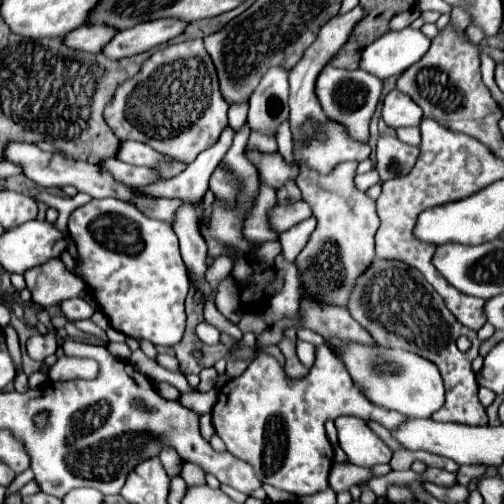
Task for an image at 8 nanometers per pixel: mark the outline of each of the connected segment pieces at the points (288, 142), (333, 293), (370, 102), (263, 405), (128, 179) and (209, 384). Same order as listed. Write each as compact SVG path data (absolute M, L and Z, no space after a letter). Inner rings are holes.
M284 122L282 128L278 130L276 142L278 142L278 154L284 158L284 162L296 166L296 160L292 160L292 134L290 134L288 122Z
M344 162L328 176L320 176L306 164L300 164L300 176L296 178L302 199L308 202L318 220L306 248L296 258L296 266L310 296L326 304L346 306L356 278L374 260L374 234L380 220L376 214L376 202L354 186L356 166L356 162Z
M326 66L316 82L316 96L322 104L322 110L328 120L336 120L338 124L346 124L344 128L350 132L352 140L360 140L362 144L368 144L368 126L372 120L372 114L380 102L382 96L382 80L364 72L364 70L342 70L334 66ZM352 116L370 116L370 120L364 122L364 118L352 118Z
M325 344L316 348L316 358L312 368L304 378L288 378L280 362L268 354L260 354L238 378L226 382L218 392L218 402L212 408L212 422L216 434L224 440L228 452L248 464L252 464L256 476L278 490L284 490L296 496L313 495L328 488L328 472L332 468L334 452L324 432L324 422L334 420L338 416L358 416L364 420L376 420L386 428L396 428L406 416L396 414L392 410L384 410L380 406L370 404L352 384L348 370L344 364L328 350Z
M116 158L100 162L100 170L112 174L112 178L116 182L128 184L128 186L146 186L146 184L154 184L154 182L160 180L156 176L156 172L152 172L152 168L130 166L130 164L124 164L124 162L116 160Z
M204 368L204 370L200 372L200 384L196 386L196 390L198 390L198 392L208 392L208 390L212 390L214 384L216 384L216 378L218 378L218 374L216 374L214 368Z

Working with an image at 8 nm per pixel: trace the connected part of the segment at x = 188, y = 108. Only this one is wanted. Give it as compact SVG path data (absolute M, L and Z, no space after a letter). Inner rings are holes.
M186 40L154 52L142 64L138 76L128 78L124 84L120 84L110 104L104 108L104 120L112 128L112 132L120 136L120 140L138 140L150 144L156 152L190 164L202 150L216 144L216 138L220 138L220 132L228 126L226 112L228 104L220 94L216 70L202 40Z

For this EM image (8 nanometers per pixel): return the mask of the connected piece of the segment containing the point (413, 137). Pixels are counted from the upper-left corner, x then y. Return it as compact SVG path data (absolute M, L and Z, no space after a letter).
M398 128L396 134L406 144L412 144L412 146L420 144L420 130L418 128Z

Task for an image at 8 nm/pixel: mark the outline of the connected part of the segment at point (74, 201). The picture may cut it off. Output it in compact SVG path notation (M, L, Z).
M48 192L44 194L38 194L38 200L42 200L48 206L55 208L58 213L58 219L55 222L55 226L61 231L64 232L66 240L68 240L68 252L74 259L79 259L77 252L76 244L71 238L71 235L67 229L67 223L71 213L77 208L80 207L80 204L86 204L92 200L88 194L78 193L74 197L61 197L61 196L52 196Z

